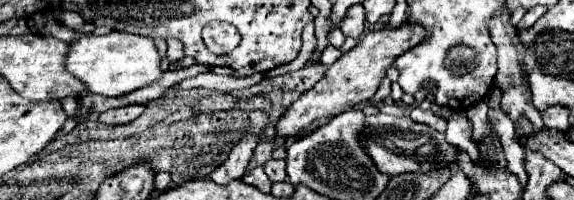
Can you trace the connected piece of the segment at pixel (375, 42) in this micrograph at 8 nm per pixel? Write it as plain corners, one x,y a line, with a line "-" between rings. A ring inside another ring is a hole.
405,23
401,27
383,27
377,31
369,31
365,37
359,39
357,47
343,53
323,75
323,79
309,89
307,93
303,93
289,109
287,113
277,121
277,135
279,137
297,137
305,127
309,127
315,121
327,119
327,117
335,117
343,111
349,111
351,107
371,99
377,91
377,87
381,85
385,71
395,63
395,59
399,55
403,55
407,49
413,49
417,43
421,43
421,39
425,39
425,29
417,23

